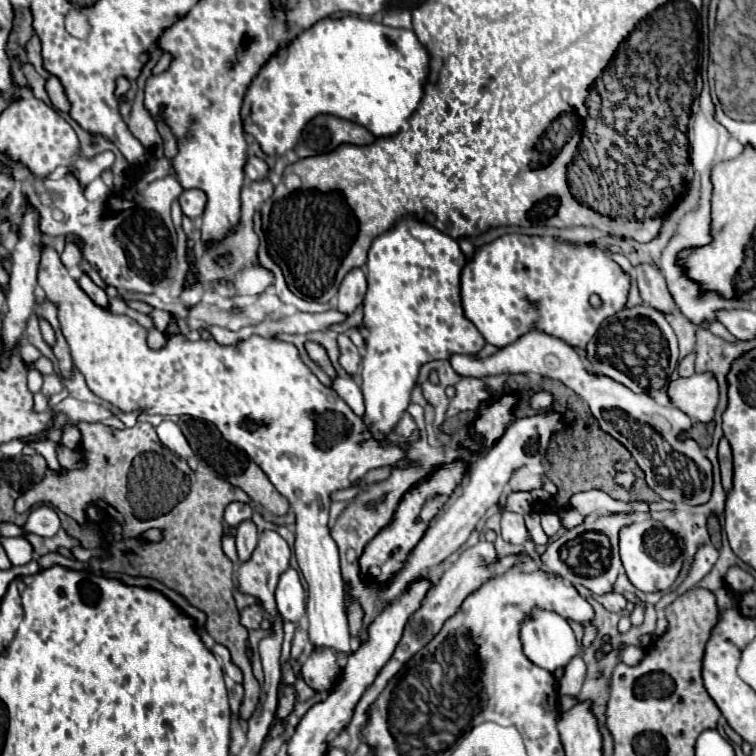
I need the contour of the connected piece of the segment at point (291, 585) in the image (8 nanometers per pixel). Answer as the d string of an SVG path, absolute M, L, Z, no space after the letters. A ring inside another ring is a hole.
M288 568L276 586L276 604L284 620L298 622L306 614L306 592L294 568Z

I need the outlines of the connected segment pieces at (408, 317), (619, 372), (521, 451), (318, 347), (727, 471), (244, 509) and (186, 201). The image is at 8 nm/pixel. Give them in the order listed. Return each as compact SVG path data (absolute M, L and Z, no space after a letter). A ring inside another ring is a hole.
M408 216L402 218L392 230L380 234L368 254L368 292L364 298L364 326L370 330L366 340L366 354L362 360L362 396L364 396L364 424L370 436L388 444L388 434L394 432L396 424L404 416L412 388L418 380L418 370L424 362L450 358L452 354L478 354L486 340L478 328L464 316L460 304L460 272L466 264L466 258L456 240L438 232L432 226L418 222Z
M648 304L634 308L622 308L616 316L604 320L596 336L588 342L584 356L584 368L596 376L608 376L632 392L658 398L666 392L672 372L678 364L678 342L664 314L656 312Z
M548 410L544 414L534 414L534 416L526 416L526 418L516 418L506 432L502 434L502 438L482 456L478 456L476 464L470 470L470 478L468 484L464 484L460 488L460 492L452 498L452 502L430 522L424 538L416 544L416 548L412 550L412 554L406 560L406 566L400 574L396 574L388 586L384 588L384 602L392 602L396 600L410 582L414 582L420 576L426 576L430 572L432 566L440 564L446 556L450 556L452 552L456 552L470 536L470 532L476 528L476 522L486 514L486 510L494 504L498 504L502 490L506 486L506 482L510 480L512 472L524 464L542 464L546 448L548 448L548 440L564 430L564 422L562 422L562 414L556 410Z
M308 340L304 346L306 346L308 356L310 356L310 358L312 358L328 376L334 376L334 374L336 374L334 366L332 366L332 362L330 362L330 358L328 358L328 352L326 352L326 348L324 348L322 344Z
M722 438L719 442L718 462L720 465L722 486L728 492L733 486L733 458L732 452L730 452L730 444L728 444L726 438Z
M232 502L226 506L226 512L224 512L224 520L226 524L230 524L232 528L236 528L240 522L252 518L252 506L246 504L246 502Z
M196 188L184 190L182 196L180 196L180 206L182 206L182 212L184 212L190 220L194 220L194 218L202 216L204 206L206 206L206 196L204 196L202 190L196 190Z

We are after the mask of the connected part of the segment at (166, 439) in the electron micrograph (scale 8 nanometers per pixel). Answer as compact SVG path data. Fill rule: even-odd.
M164 420L160 426L156 426L156 434L160 438L160 442L170 448L174 454L182 456L182 458L190 458L192 456L192 448L188 444L188 440L184 438L182 430L178 428L176 422L172 420Z

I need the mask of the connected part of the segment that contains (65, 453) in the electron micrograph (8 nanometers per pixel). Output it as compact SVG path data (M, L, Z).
M58 446L58 460L64 468L78 468L82 466L82 460L78 456L78 452L66 448L66 446Z

